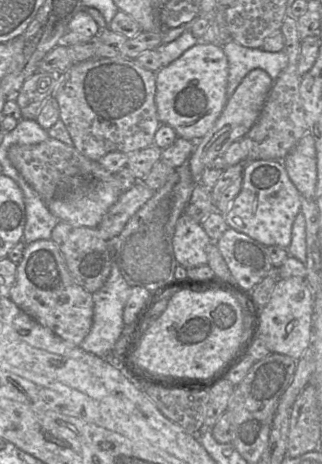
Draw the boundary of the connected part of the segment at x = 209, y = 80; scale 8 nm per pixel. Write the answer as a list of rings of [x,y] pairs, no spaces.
[[[197,43],[186,50],[178,59],[163,66],[155,73],[157,115],[161,124],[171,126],[179,138],[197,143],[212,128],[228,100],[228,60],[223,46],[214,43]]]

